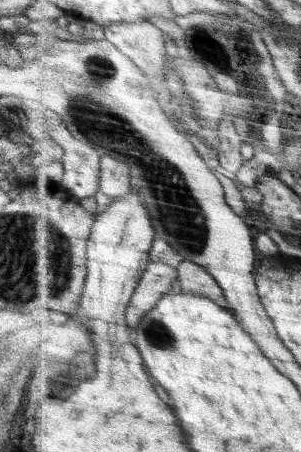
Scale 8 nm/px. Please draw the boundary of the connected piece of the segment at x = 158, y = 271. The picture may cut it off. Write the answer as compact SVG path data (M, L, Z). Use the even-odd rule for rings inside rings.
M151 262L131 301L130 310L127 311L132 334L136 334L135 330L142 320L160 303L160 300L168 293L172 293L175 280L180 280L179 268L166 262Z

